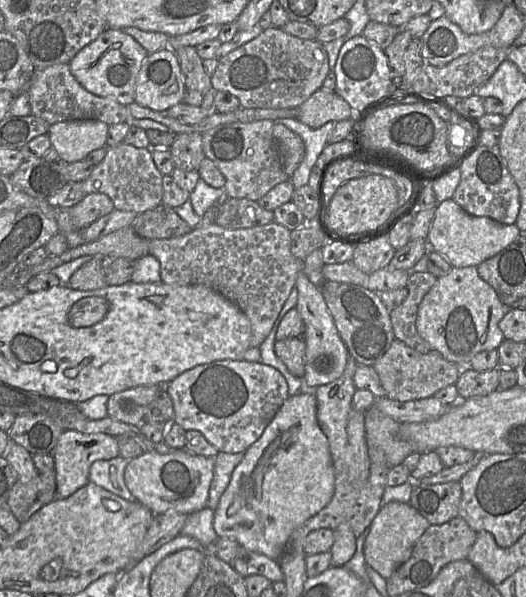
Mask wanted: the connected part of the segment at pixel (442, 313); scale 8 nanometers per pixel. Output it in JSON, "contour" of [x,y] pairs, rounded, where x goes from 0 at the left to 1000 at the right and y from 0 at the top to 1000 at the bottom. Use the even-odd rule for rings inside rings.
{"contour":[[[903,446],[859,447],[852,459],[833,464],[804,497],[795,516],[791,551],[816,575],[819,588],[835,590],[848,603],[878,615],[894,615],[894,606],[907,591],[945,585],[960,570],[947,543],[968,516],[951,503],[937,481],[911,462]]]}

